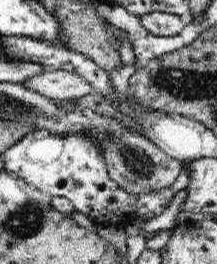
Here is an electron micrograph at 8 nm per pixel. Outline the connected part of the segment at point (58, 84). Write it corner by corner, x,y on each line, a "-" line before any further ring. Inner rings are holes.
49,68
32,79
26,79
22,85
50,100
69,100
95,93
92,84
80,74

